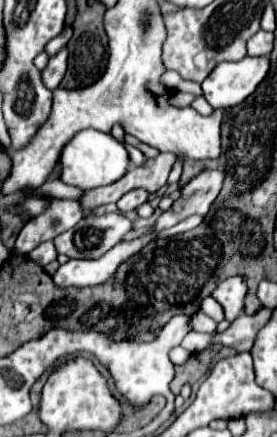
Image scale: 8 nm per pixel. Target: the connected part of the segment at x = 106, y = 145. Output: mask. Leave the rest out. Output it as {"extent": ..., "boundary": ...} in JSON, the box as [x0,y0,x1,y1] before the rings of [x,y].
{"extent":[61,129,129,189],"boundary":[[[93,129],[79,131],[61,151],[61,181],[79,189],[93,189],[101,185],[109,185],[125,175],[129,165],[129,155],[123,143],[113,139],[107,133],[99,133]]]}

